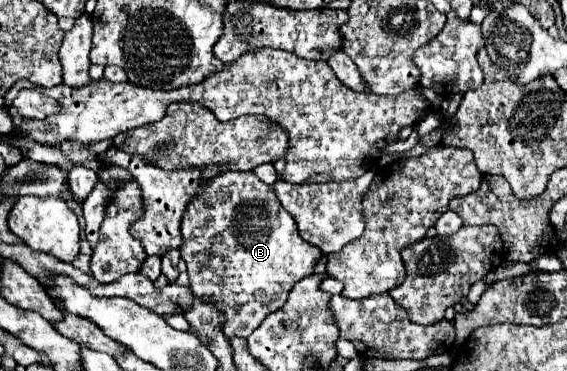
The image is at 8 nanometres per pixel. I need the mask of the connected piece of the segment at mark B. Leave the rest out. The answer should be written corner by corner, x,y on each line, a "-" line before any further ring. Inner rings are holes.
224,173
212,181
204,181
182,217
184,249
182,259
188,265
190,289
196,297
212,299
226,315
226,337
248,337
270,313
278,311
292,287
314,273
314,265
322,257
320,249
308,245
296,229
292,215
280,205
274,189
262,183
254,173

